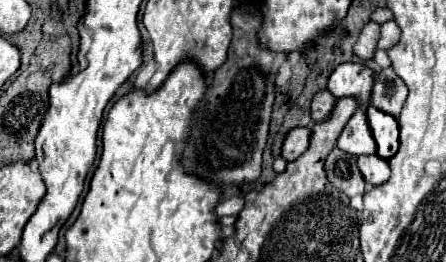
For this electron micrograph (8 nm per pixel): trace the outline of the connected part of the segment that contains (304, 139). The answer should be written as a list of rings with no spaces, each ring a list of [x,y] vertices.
[[[309,127],[291,129],[287,139],[285,139],[285,143],[283,143],[283,159],[295,161],[299,155],[303,155],[305,149],[309,147],[309,137],[311,137],[311,129]]]

